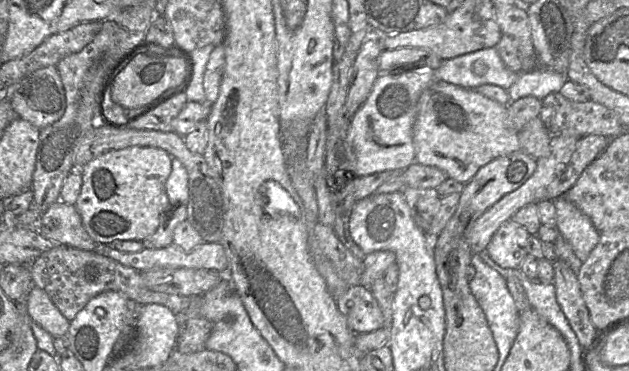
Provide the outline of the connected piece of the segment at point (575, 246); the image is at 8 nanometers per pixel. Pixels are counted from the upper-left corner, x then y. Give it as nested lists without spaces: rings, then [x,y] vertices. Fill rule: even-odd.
[[[565,196],[553,200],[556,227],[571,245],[575,255],[584,263],[600,240],[600,233],[590,218]]]

